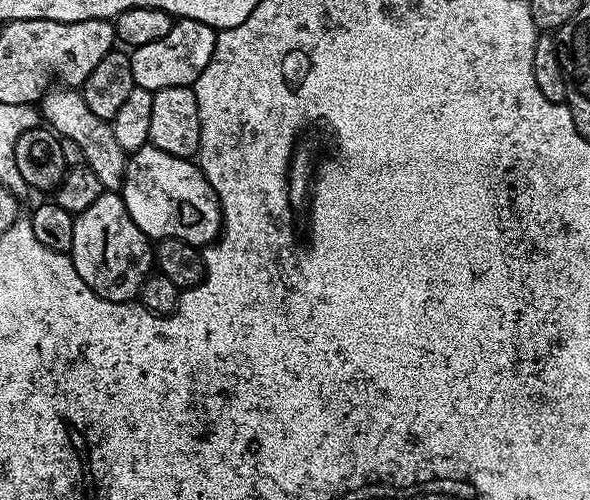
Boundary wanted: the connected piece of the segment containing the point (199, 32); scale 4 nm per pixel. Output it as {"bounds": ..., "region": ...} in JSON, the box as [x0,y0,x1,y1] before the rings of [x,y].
{"bounds":[131,18,217,92],"region":[[[185,18],[173,22],[170,33],[166,33],[162,41],[150,41],[150,45],[142,45],[131,52],[136,86],[153,92],[167,87],[187,87],[195,84],[214,53],[216,37],[217,32],[205,23]]]}

